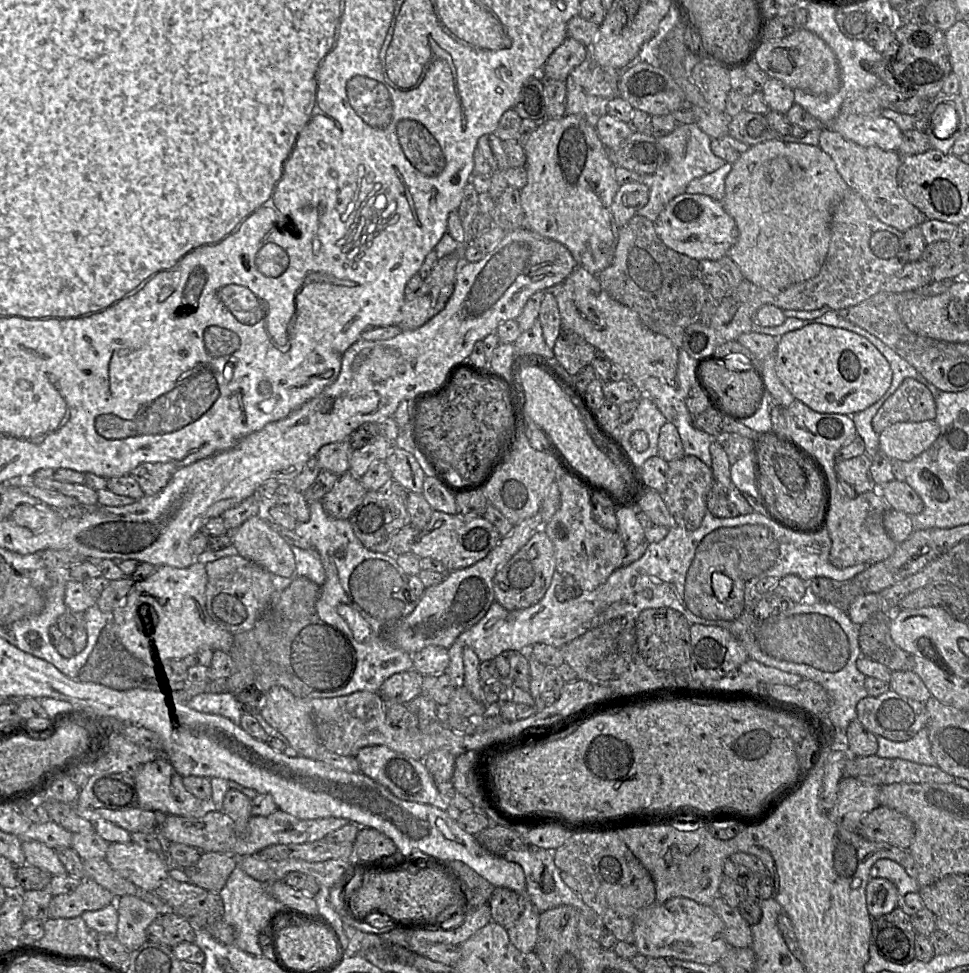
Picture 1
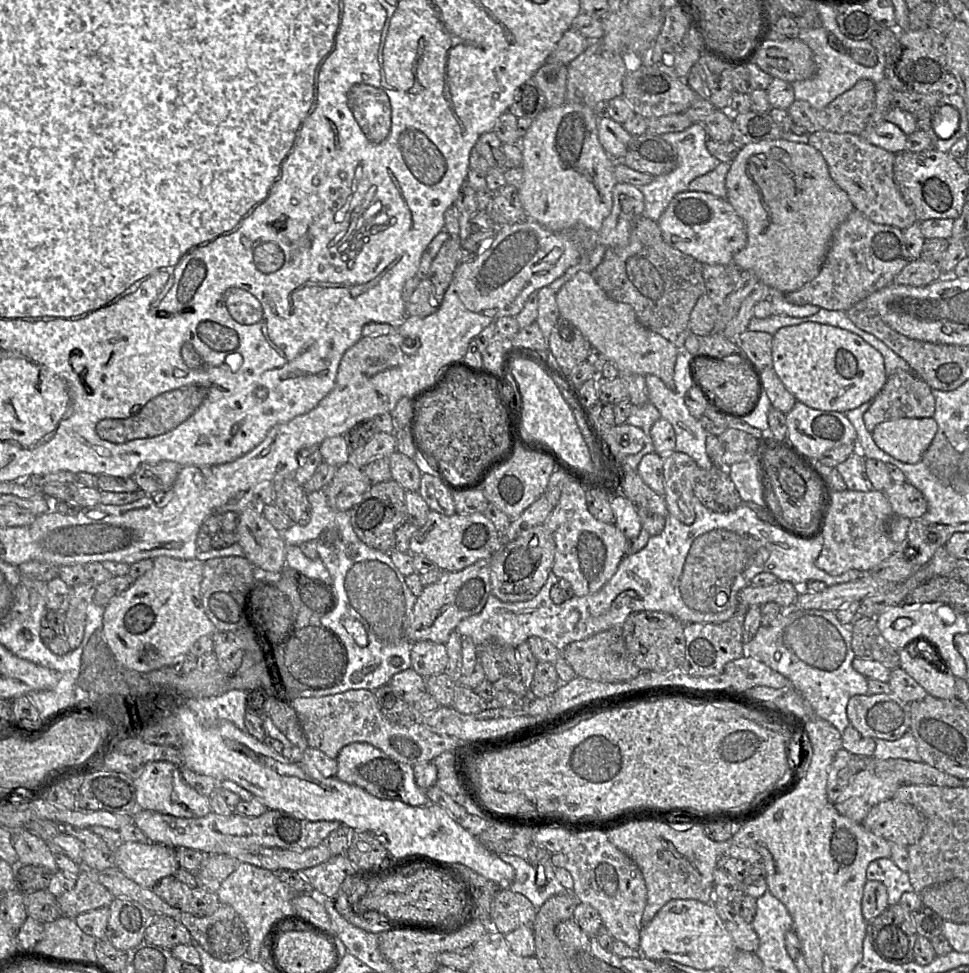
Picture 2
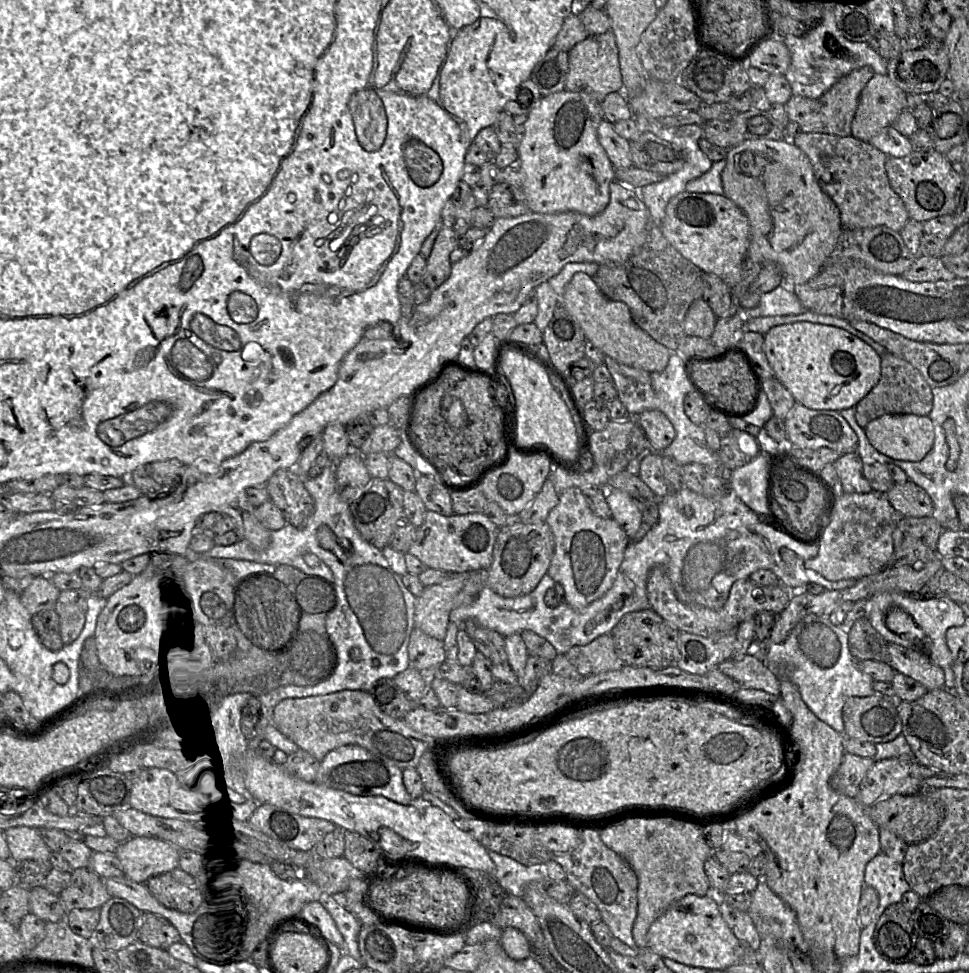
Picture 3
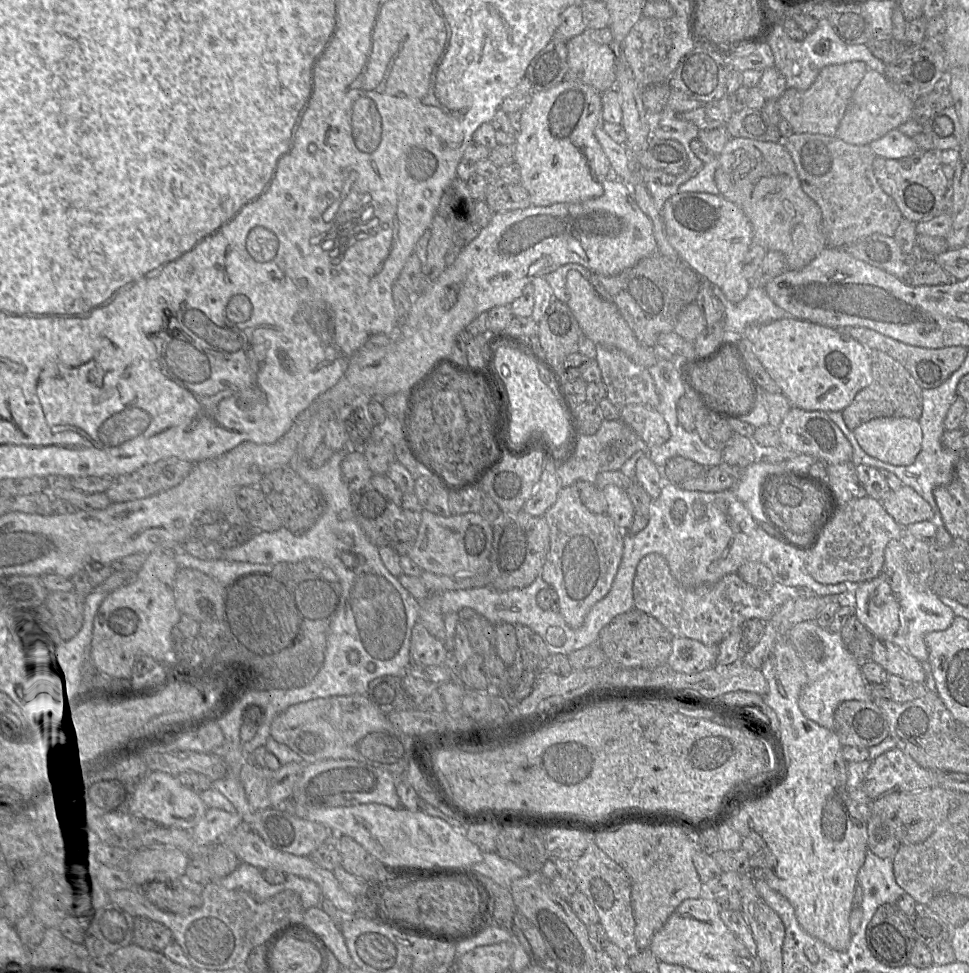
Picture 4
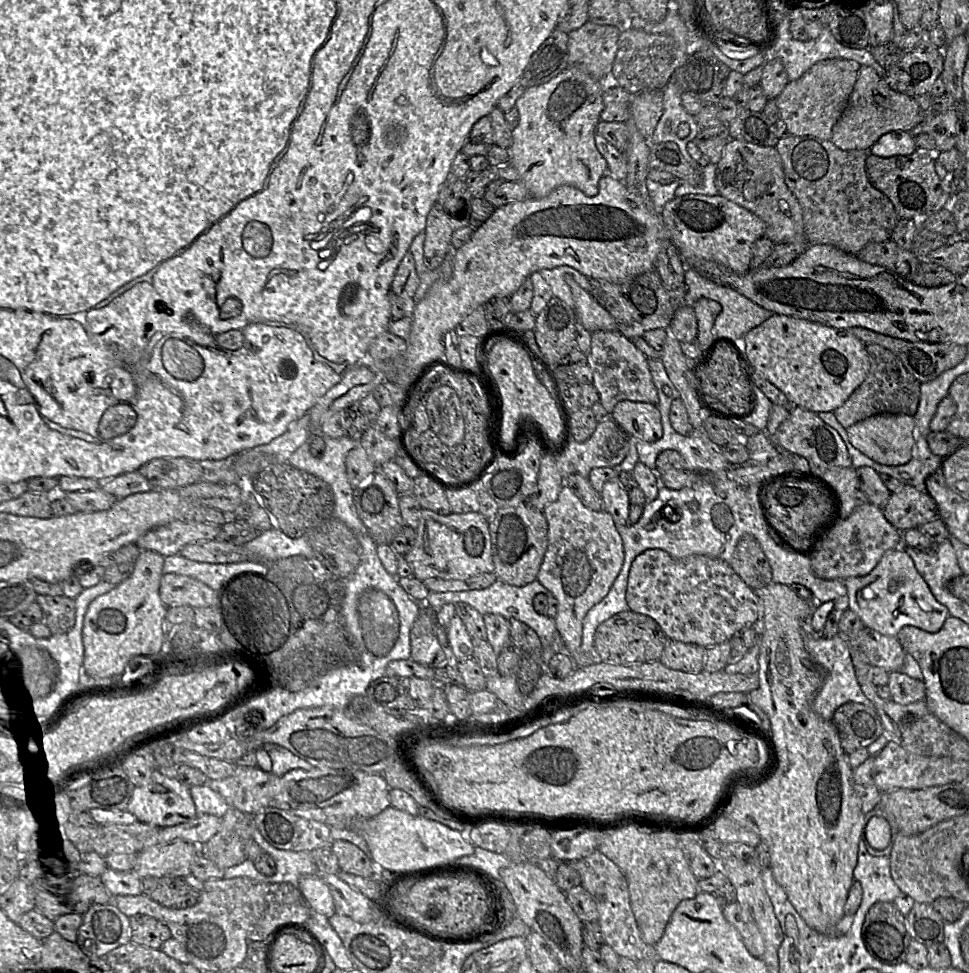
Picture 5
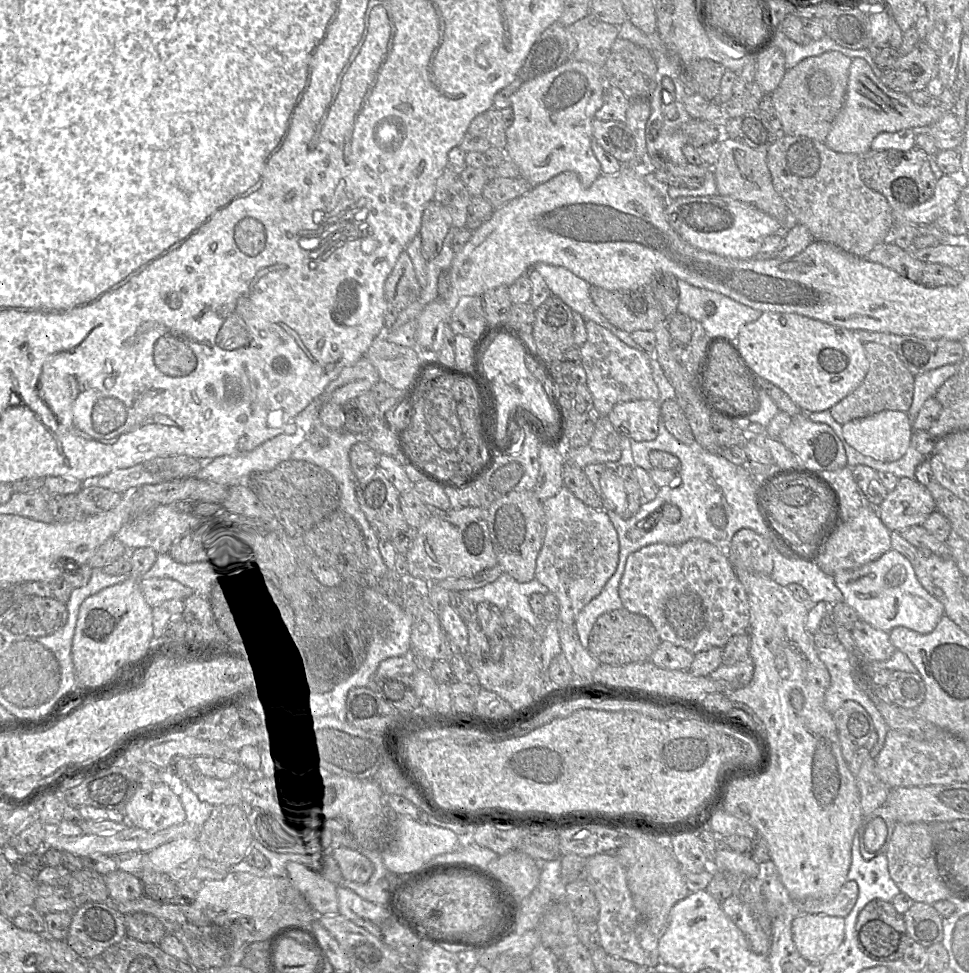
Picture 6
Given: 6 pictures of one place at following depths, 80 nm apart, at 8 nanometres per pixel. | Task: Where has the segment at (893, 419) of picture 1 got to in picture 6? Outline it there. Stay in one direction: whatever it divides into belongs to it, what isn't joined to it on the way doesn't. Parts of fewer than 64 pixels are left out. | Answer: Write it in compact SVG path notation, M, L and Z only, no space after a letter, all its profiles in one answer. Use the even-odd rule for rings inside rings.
M863 343L868 360L868 371L861 384L830 409L831 417L840 425L881 411L908 412L913 399L914 375L903 365L897 355L882 344Z

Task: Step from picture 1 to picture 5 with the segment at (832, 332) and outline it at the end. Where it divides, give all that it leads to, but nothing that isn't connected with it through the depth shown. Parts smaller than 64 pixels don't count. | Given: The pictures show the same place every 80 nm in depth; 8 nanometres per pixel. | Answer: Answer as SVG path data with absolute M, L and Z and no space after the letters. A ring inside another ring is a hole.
M773 314L739 343L752 370L779 389L789 405L813 413L833 412L841 406L869 370L865 344L849 331L792 316Z

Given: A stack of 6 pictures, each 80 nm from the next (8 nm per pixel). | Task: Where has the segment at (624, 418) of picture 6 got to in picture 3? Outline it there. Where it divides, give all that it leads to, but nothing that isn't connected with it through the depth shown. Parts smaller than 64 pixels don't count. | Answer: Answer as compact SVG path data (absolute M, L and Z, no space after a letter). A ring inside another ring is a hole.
M658 409L645 410L631 415L644 431L650 448L662 452L675 438L675 429L667 416Z

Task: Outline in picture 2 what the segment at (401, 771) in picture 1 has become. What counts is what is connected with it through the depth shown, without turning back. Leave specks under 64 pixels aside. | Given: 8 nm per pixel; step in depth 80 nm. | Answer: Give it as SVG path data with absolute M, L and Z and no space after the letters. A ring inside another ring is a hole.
M351 743L341 749L336 758L339 780L358 786L371 795L387 800L399 800L411 806L427 806L431 802L426 791L415 782L413 767L400 762L367 743Z

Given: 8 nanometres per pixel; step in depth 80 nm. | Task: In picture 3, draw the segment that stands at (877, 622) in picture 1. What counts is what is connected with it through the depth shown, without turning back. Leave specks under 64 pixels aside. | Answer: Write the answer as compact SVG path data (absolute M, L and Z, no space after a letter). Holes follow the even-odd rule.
M867 618L856 620L847 632L849 651L856 661L873 660L888 664L888 642Z

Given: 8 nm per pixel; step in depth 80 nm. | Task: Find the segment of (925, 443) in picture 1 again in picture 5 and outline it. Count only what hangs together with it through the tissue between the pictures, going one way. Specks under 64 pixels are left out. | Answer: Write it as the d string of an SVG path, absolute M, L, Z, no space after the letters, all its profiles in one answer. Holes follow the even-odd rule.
M877 414L845 428L850 443L869 459L883 465L906 464L914 445L913 416L905 414Z

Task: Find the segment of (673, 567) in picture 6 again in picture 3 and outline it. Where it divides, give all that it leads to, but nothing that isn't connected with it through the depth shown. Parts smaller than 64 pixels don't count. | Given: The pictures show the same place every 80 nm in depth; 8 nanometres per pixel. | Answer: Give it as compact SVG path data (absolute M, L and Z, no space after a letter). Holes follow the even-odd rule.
M656 565L650 570L646 589L649 608L654 610L679 632L700 636L710 636L714 633L736 629L741 622L748 618L753 618L761 611L770 611L778 614L787 606L792 596L791 591L782 586L779 581L777 585L762 586L749 579L740 579L733 583L726 603L718 610L698 604L686 604L677 598L666 568L663 565Z

